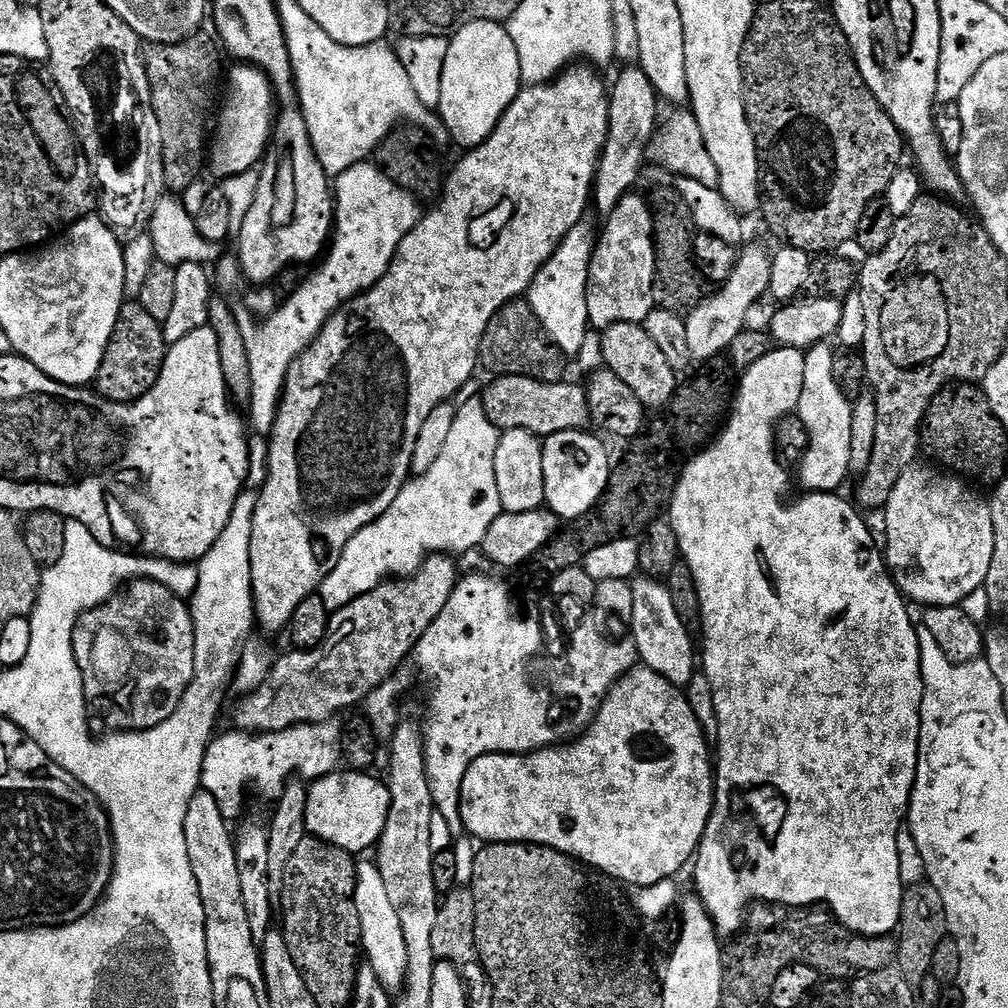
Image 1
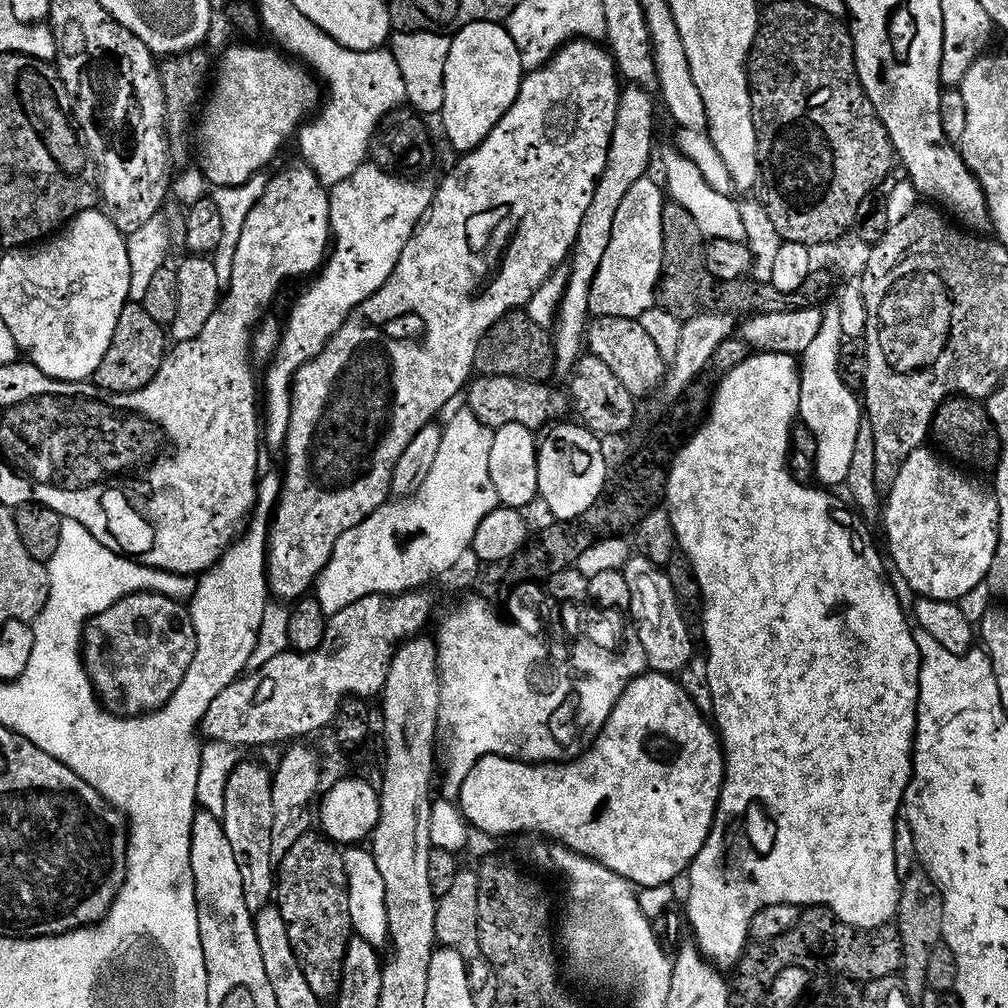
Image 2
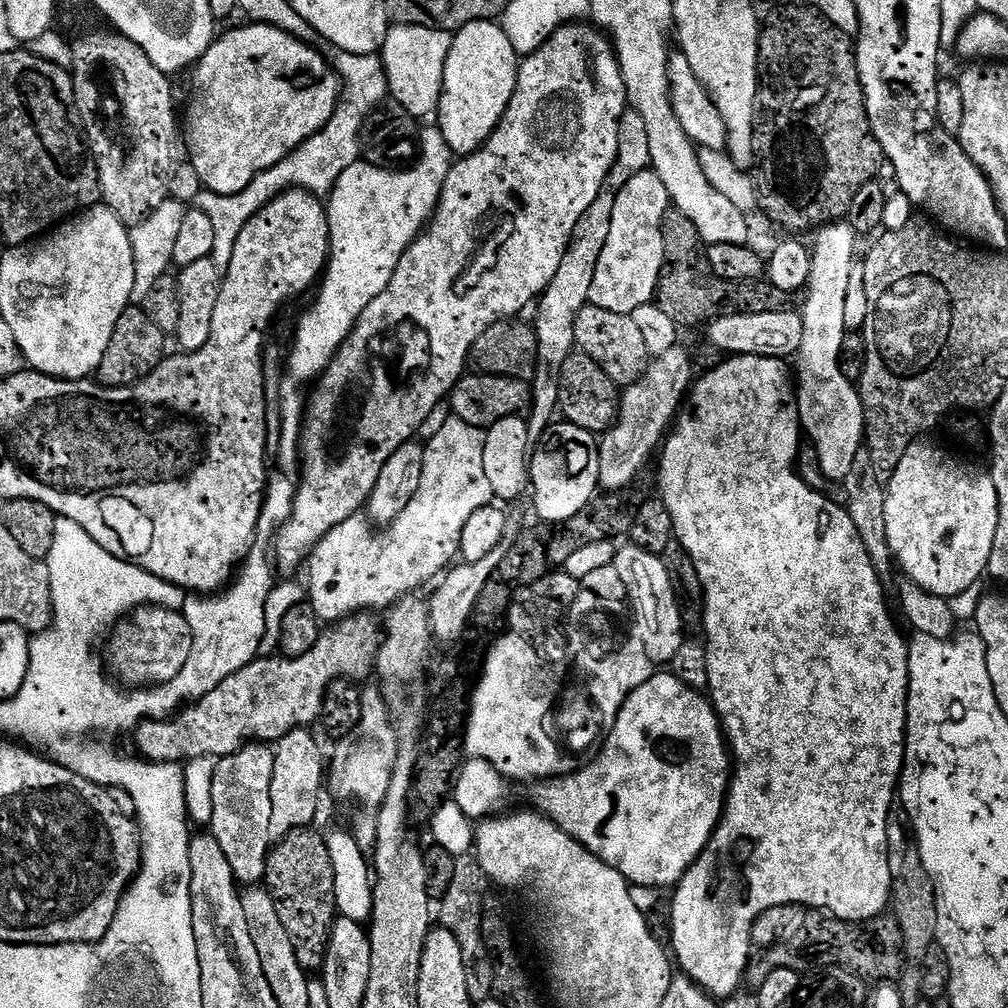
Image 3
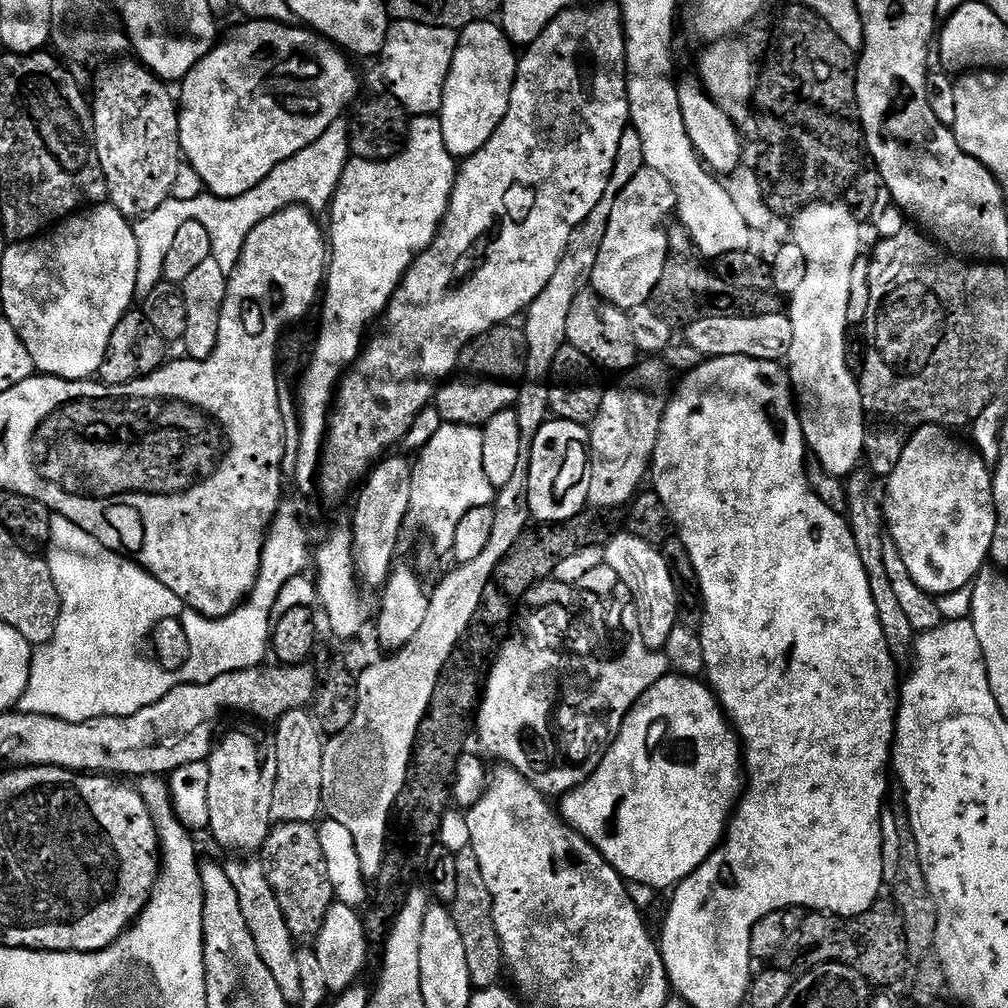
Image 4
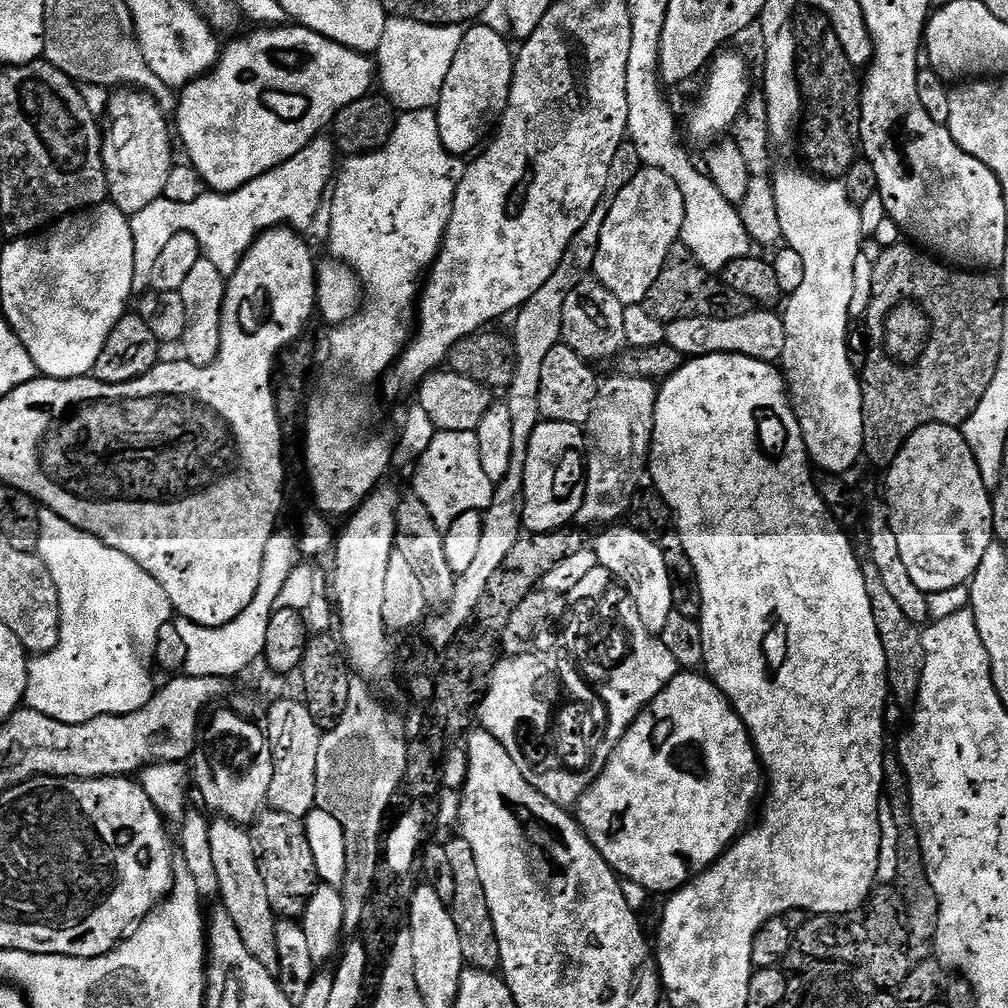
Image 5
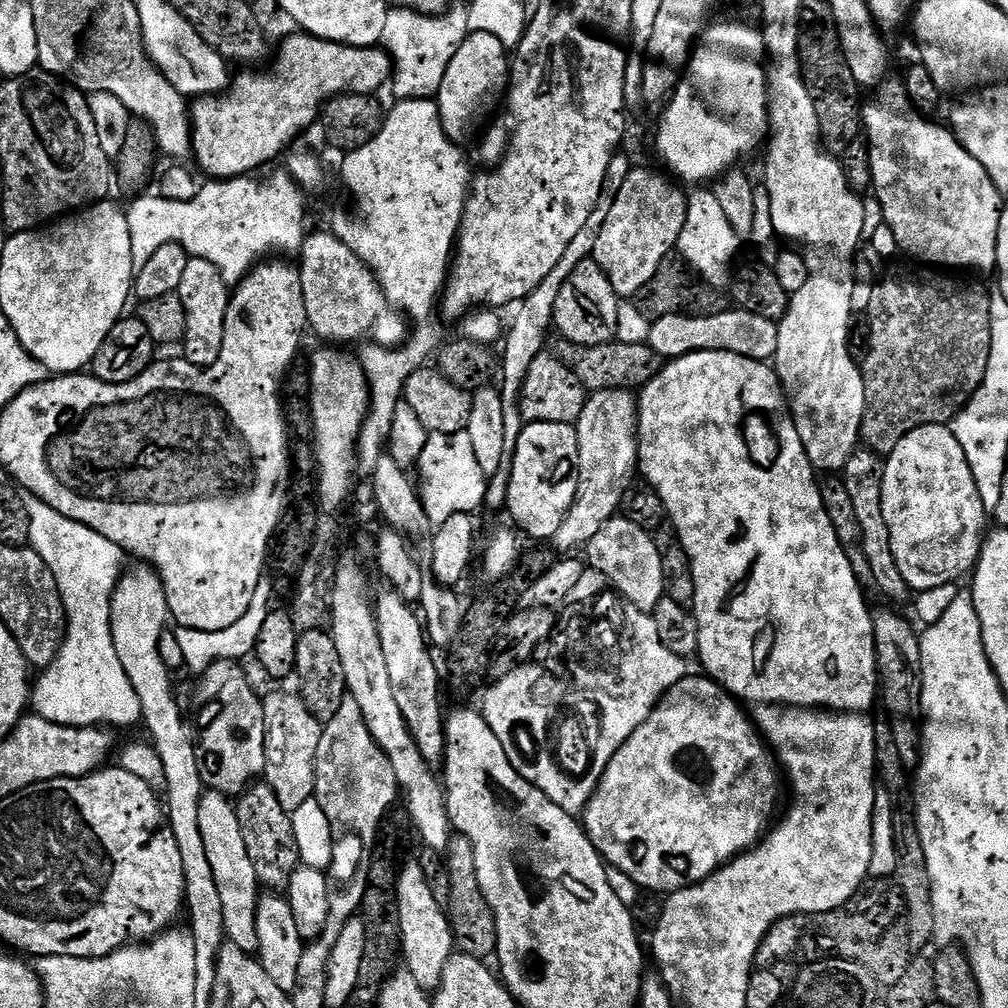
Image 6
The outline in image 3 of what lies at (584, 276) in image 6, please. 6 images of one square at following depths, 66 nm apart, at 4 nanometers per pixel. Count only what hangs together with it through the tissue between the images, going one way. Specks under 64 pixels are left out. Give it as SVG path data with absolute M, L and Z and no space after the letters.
M587 303L577 316L574 328L575 347L587 354L617 386L633 384L644 375L647 370L650 357L647 352L646 343L638 330L634 318L631 316L619 316L610 314L610 310L602 310L598 306Z

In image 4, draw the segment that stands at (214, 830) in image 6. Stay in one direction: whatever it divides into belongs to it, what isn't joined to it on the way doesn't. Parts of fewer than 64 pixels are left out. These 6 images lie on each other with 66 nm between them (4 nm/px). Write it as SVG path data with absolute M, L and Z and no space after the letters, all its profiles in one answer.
M256 858L232 859L236 860L224 864L224 872L230 880L230 886L234 888L234 894L238 894L242 918L246 920L246 930L250 930L254 946L258 946L258 958L266 962L266 970L270 970L274 982L278 982L278 990L282 990L284 997L290 1002L299 1001L300 975L296 961L298 948L293 944L295 941L292 931L286 926L282 906L278 906L278 898L266 878L263 863Z

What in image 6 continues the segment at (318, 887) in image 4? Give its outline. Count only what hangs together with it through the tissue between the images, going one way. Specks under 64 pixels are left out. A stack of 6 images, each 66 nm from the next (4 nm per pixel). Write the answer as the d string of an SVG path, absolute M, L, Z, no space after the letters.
M256 782L239 797L236 804L238 822L242 826L242 838L246 838L246 852L254 862L256 877L268 890L284 890L293 872L300 864L300 851L294 836L292 817L278 802L274 790L266 782Z

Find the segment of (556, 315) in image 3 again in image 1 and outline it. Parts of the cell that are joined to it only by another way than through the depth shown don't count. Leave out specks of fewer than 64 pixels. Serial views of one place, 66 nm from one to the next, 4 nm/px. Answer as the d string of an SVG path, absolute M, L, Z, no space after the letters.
M633 64L619 74L615 84L613 82L609 104L608 140L597 165L592 199L602 216L607 216L617 208L618 202L629 195L640 176L644 160L648 158L649 145L658 128L660 97L647 74Z

